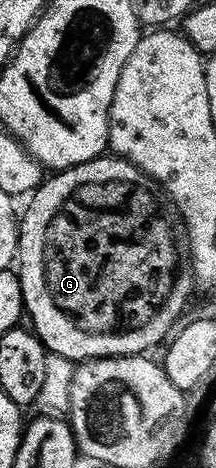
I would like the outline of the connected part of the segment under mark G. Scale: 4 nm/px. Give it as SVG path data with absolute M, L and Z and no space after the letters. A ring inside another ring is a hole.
M105 154L90 162L82 162L78 166L65 168L49 176L52 177L49 180L47 177L40 187L31 193L29 200L32 201L18 220L18 271L22 282L24 311L30 320L32 316L31 327L40 337L40 341L44 343L49 353L73 362L101 360L103 356L138 356L147 353L149 351L147 348L152 348L155 344L163 345L177 327L176 319L183 314L184 307L192 296L192 288L194 289L190 244L186 239L186 220L185 217L184 220L180 217L179 210L172 205L175 204L173 197L169 196L147 172L143 172L138 166L115 154ZM134 318L138 324L142 322L146 326L136 326L134 330L132 326Z

